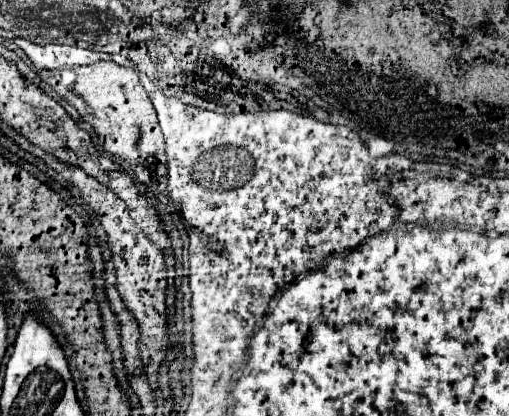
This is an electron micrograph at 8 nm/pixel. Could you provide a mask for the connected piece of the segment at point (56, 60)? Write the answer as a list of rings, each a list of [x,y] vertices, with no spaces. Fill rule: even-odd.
[[[16,39],[16,45],[28,55],[28,59],[32,61],[32,65],[36,69],[58,69],[64,65],[72,65],[72,55],[74,51],[80,49],[72,49],[70,45],[34,45],[28,39]]]

